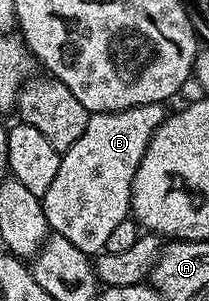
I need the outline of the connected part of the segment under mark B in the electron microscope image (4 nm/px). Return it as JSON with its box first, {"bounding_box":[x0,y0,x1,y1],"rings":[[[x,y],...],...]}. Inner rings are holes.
{"bounding_box":[40,103,167,257],"rings":[[[161,103],[91,114],[88,129],[84,129],[84,134],[72,145],[72,149],[61,152],[60,169],[56,169],[52,185],[48,185],[48,193],[40,197],[47,225],[53,234],[68,237],[68,241],[72,241],[76,249],[91,257],[105,252],[108,236],[116,230],[120,221],[124,221],[131,214],[130,194],[136,169],[152,141],[155,129],[163,123],[167,114],[167,108]]]}

